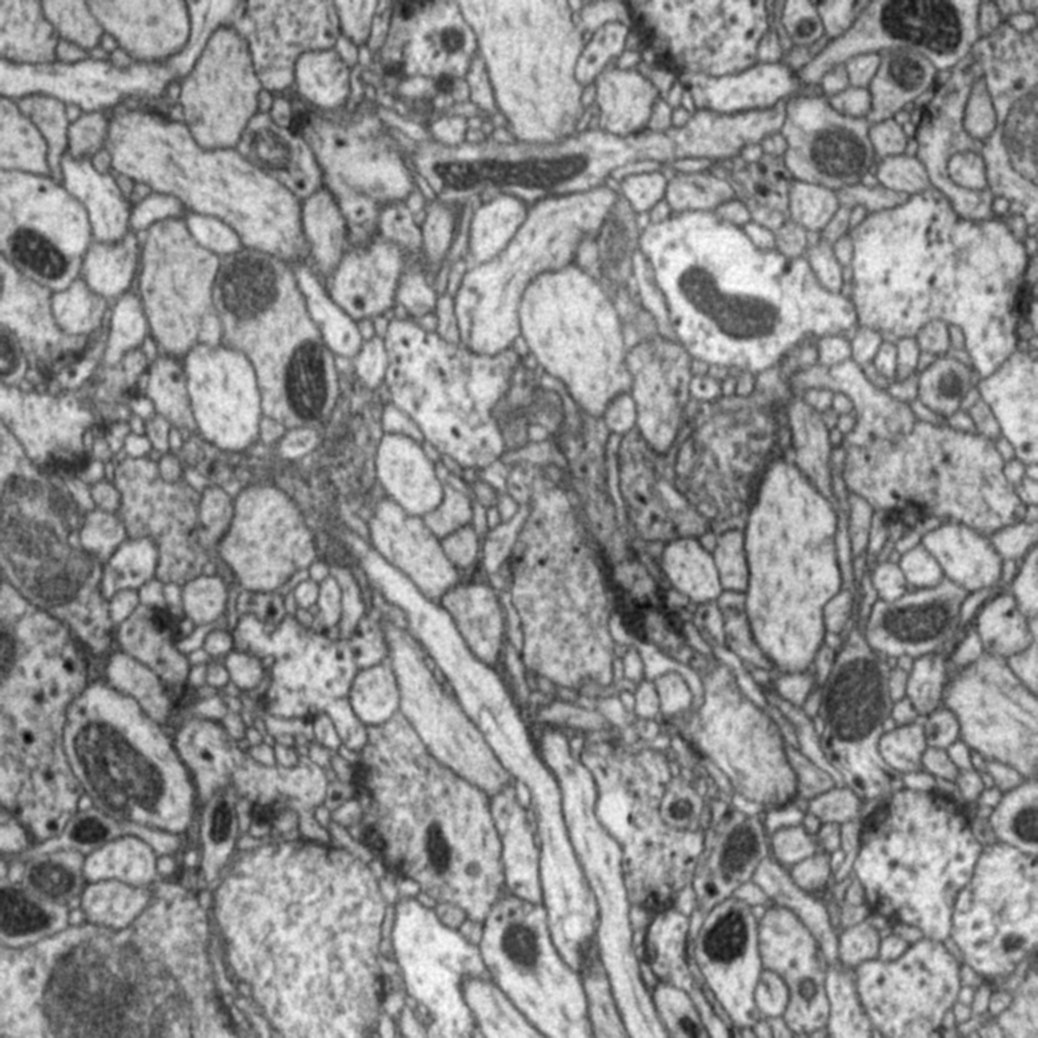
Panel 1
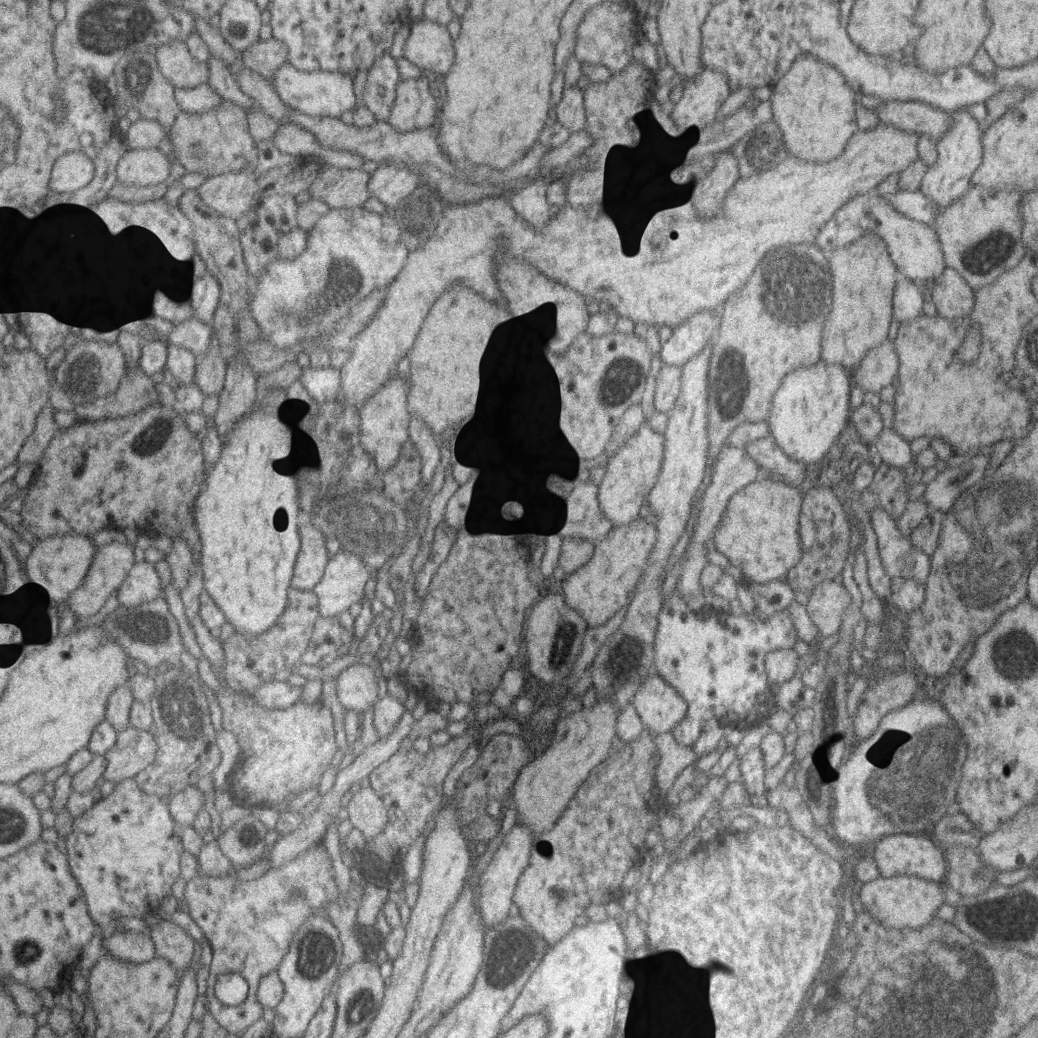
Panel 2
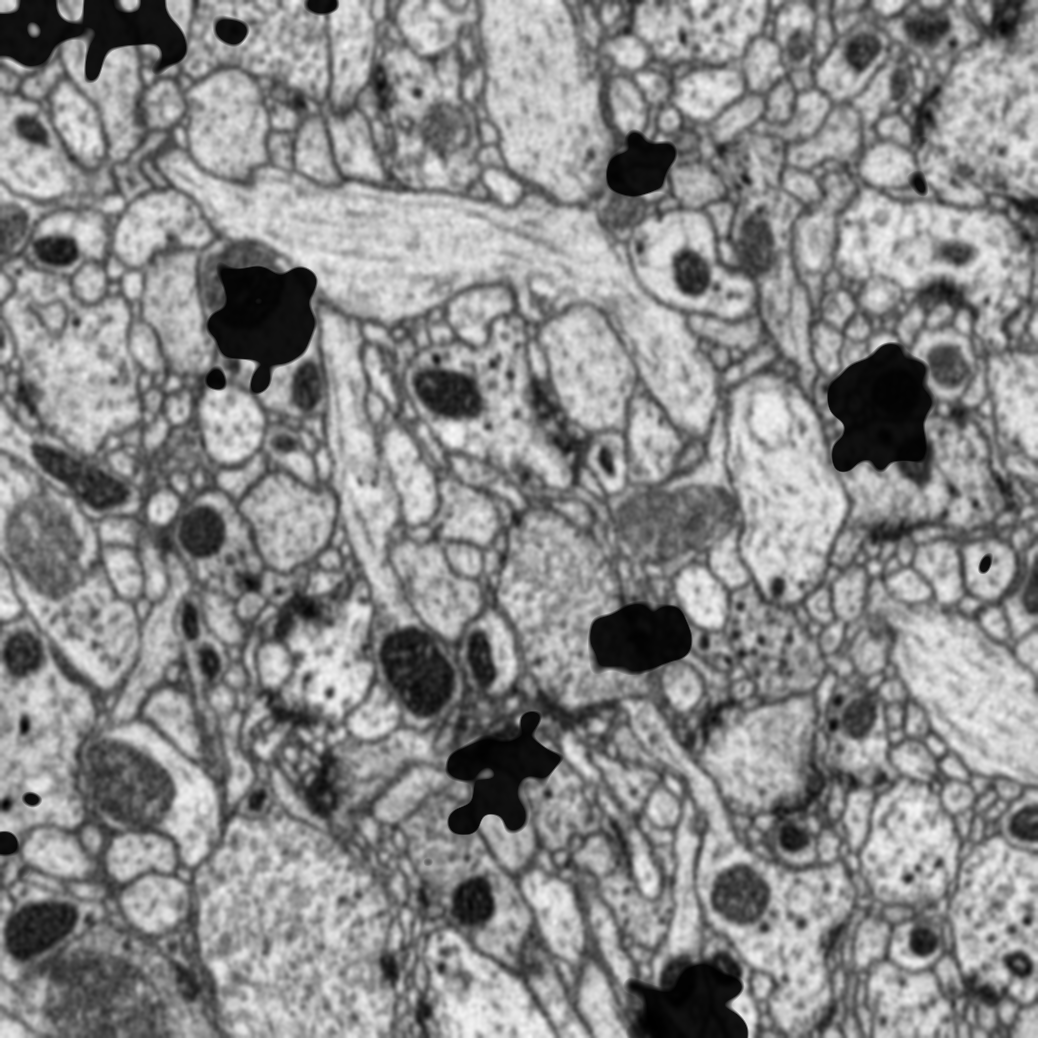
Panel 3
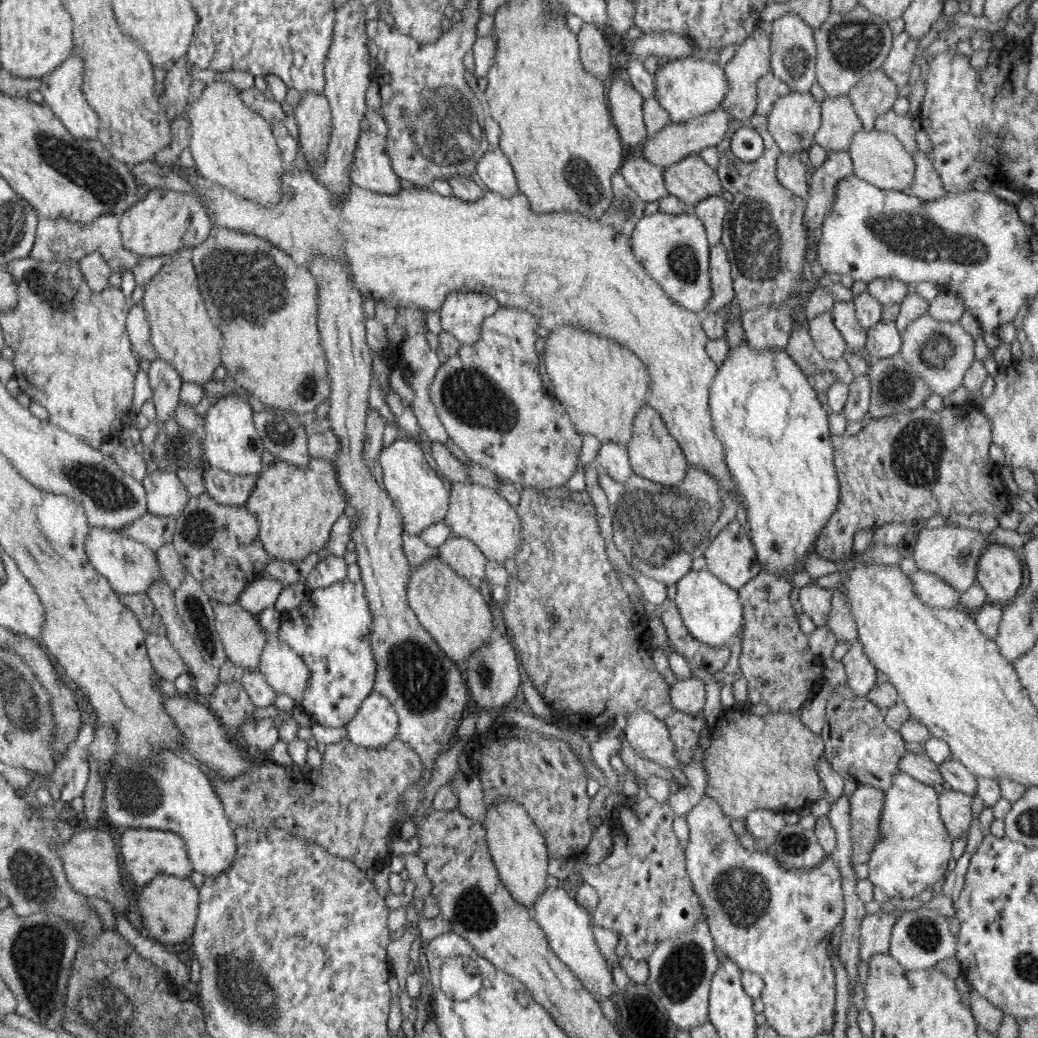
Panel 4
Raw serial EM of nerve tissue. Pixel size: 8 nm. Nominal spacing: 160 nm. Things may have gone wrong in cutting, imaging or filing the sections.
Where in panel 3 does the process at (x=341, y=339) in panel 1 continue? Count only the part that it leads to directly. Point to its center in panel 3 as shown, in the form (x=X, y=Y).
(x=380, y=378)

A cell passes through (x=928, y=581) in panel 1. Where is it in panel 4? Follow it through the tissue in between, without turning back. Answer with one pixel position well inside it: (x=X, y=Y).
(x=951, y=553)

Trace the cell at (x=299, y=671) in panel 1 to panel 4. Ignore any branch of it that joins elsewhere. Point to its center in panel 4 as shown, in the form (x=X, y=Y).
(x=330, y=630)

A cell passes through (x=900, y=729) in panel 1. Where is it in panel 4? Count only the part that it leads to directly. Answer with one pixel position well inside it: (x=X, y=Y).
(x=917, y=765)

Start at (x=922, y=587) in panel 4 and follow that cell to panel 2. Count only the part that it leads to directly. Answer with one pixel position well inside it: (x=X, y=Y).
(x=142, y=585)

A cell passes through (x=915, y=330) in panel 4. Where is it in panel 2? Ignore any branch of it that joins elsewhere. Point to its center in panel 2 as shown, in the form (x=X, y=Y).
(x=93, y=370)

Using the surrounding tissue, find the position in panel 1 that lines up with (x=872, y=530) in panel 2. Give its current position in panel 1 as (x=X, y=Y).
(x=165, y=530)

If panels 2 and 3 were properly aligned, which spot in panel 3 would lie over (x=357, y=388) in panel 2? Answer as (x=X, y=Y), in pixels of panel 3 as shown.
(x=680, y=388)

